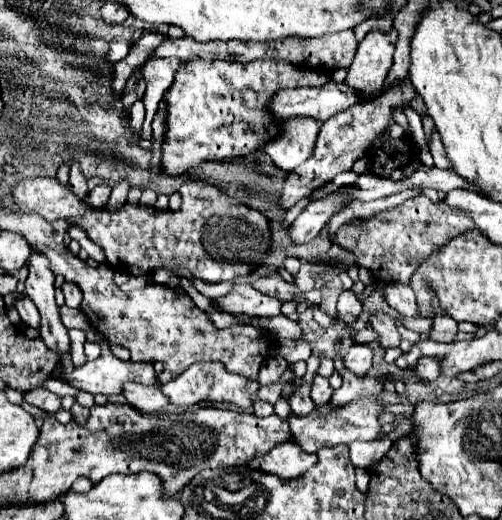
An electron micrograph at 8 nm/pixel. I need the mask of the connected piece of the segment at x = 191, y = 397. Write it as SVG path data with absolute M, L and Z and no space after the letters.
M219 361L193 363L179 377L161 385L161 391L171 399L173 405L179 405L179 407L197 405L201 401L213 401L213 403L233 403L241 409L249 409L257 397L257 389L259 389L257 381L249 381L247 377L241 377L237 373L229 373L225 365Z

